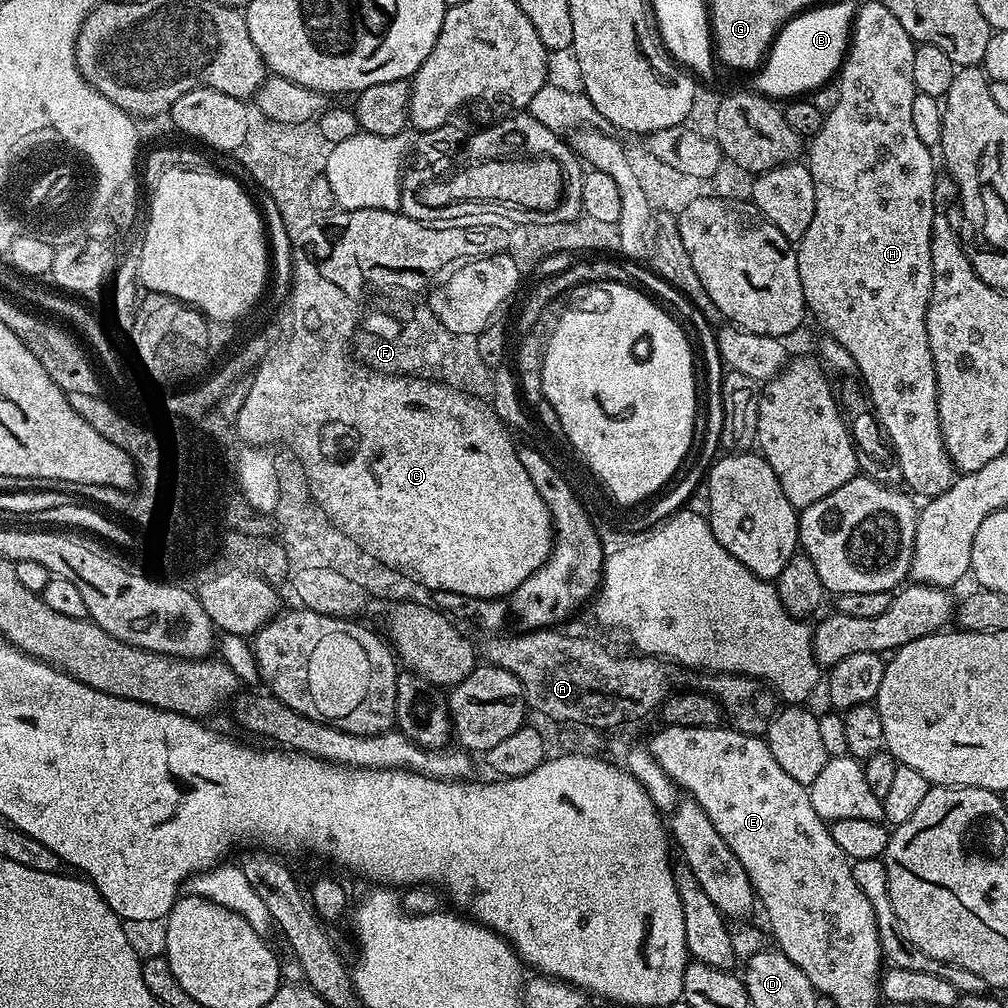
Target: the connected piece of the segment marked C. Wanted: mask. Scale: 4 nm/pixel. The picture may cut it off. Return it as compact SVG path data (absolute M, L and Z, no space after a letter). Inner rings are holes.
M346 208L331 211L327 218L312 219L312 228L300 236L300 244L292 249L291 290L294 294L290 307L292 312L296 312L296 336L292 336L292 344L288 344L288 348L284 348L276 360L268 360L268 364L264 364L264 372L260 372L260 380L255 380L252 396L246 397L244 412L240 412L240 432L254 441L268 440L268 436L284 436L284 440L288 440L288 444L300 452L304 468L308 468L308 476L312 476L312 492L316 492L316 500L328 508L328 516L332 516L332 520L336 520L336 524L340 524L340 528L344 528L352 540L356 524L364 536L372 536L378 542L380 554L388 556L390 562L396 558L396 564L412 564L412 572L422 572L424 586L431 586L441 593L468 595L475 601L508 598L519 584L526 582L526 578L538 570L538 566L548 561L554 535L550 510L546 510L546 502L542 502L538 490L534 490L534 482L530 482L530 474L526 474L522 467L516 453L518 444L512 441L513 433L509 426L500 420L496 412L488 412L484 404L476 404L476 400L468 400L468 396L456 396L456 392L448 392L448 388L436 388L436 384L420 384L420 380L384 380L384 376L372 376L372 372L356 368L356 364L348 360L348 352L344 352L344 336L348 336L348 328L352 328L352 316L356 316L352 292L356 292L360 276L368 276L368 280L400 280L404 288L420 294L429 287L428 279L431 276L439 277L449 266L475 260L479 252L493 252L494 246L501 245L502 234L494 234L494 230L488 227L472 228L465 223L460 228L432 228L431 223L425 222L420 228L412 228L417 217L412 214L403 216L402 213L393 210L386 220L386 208L382 208L380 218L378 208ZM308 316L320 316L320 320L312 320L312 324L308 324ZM316 328L324 328L324 336L320 336L320 340L316 340Z

